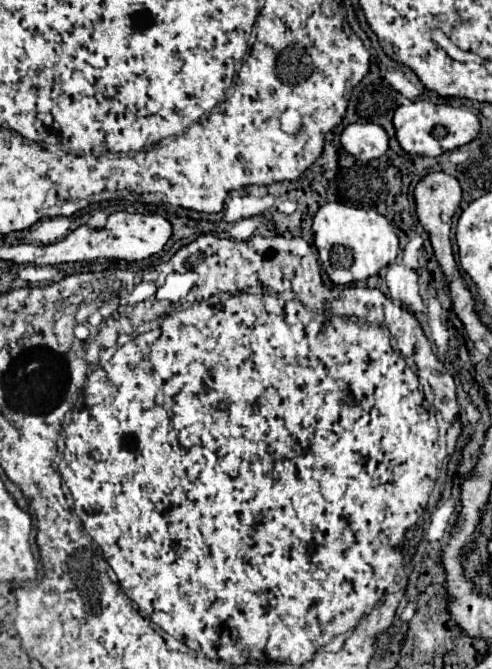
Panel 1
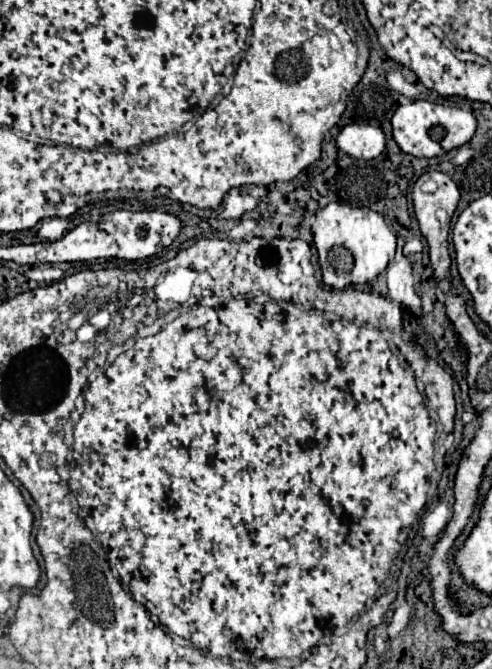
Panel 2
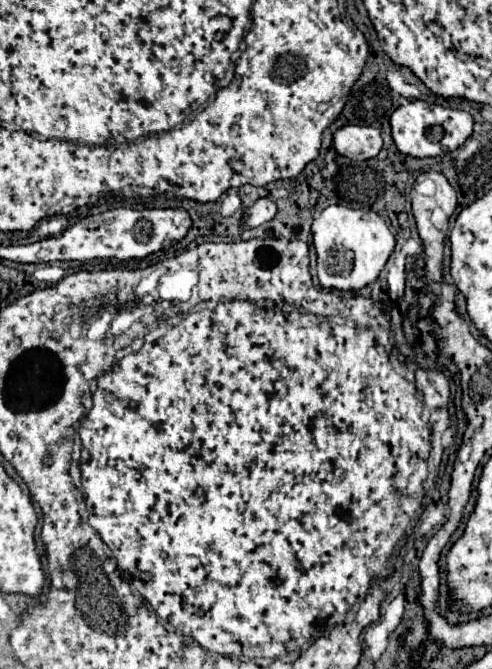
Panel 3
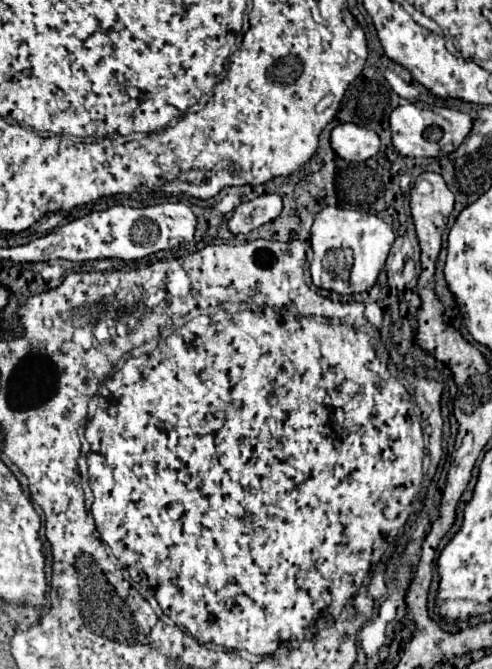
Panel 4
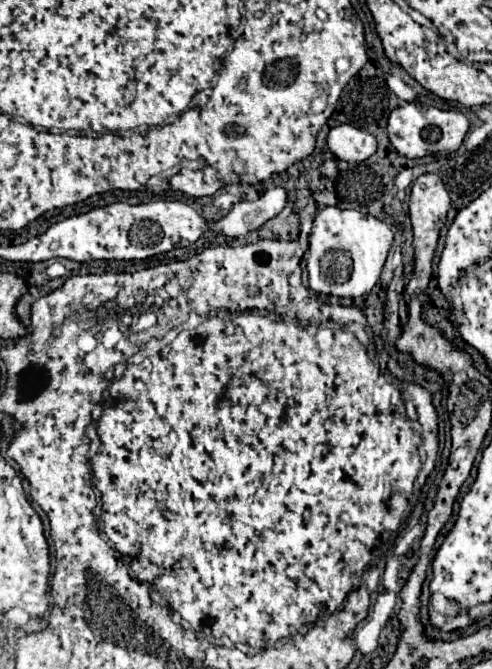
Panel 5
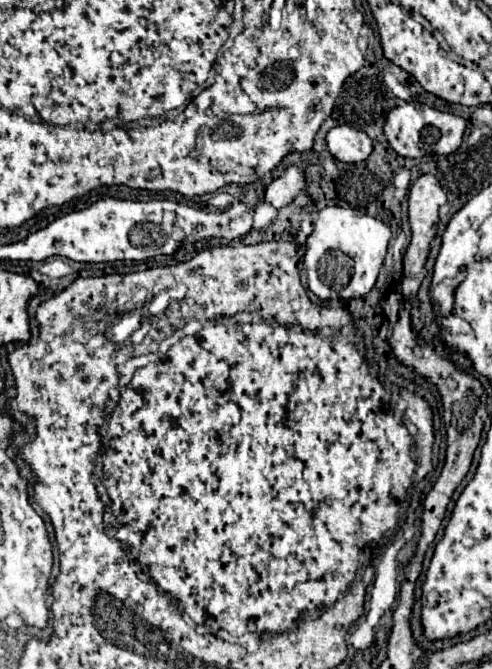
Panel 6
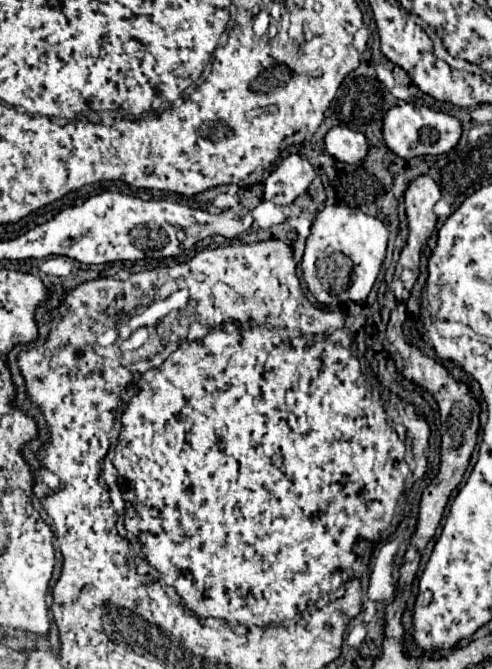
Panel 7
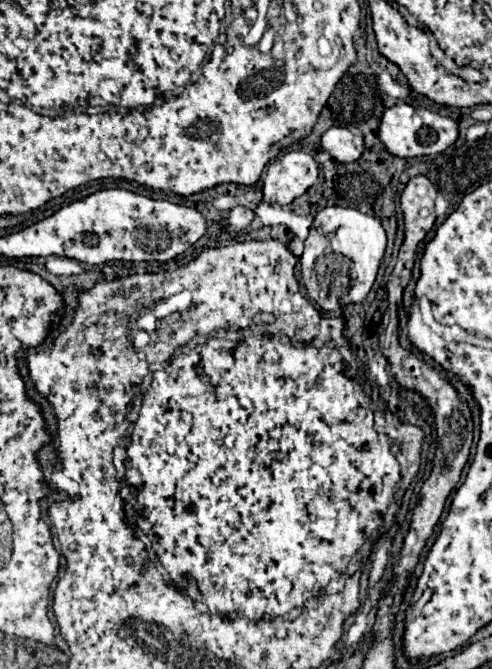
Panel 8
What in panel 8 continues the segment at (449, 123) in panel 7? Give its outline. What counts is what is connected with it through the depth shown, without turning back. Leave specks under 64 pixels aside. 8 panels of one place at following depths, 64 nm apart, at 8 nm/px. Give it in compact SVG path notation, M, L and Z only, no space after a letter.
M400 100L382 114L382 122L380 122L380 128L378 128L378 138L390 154L400 156L400 158L440 154L456 142L458 124L452 118L434 114L426 108L414 108L414 106Z

